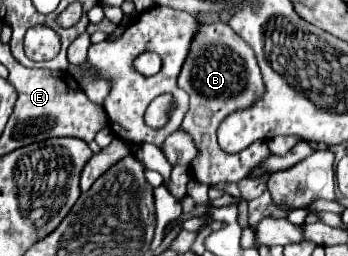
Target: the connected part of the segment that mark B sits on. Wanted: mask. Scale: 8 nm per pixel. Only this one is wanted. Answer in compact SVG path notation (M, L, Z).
M200 21L200 29L196 31L198 33L196 37L192 37L188 61L184 61L184 69L178 77L178 87L190 95L190 109L180 129L192 137L198 149L198 155L190 165L194 179L212 187L218 183L244 179L264 157L268 157L270 151L265 140L258 140L234 155L224 153L216 143L216 129L222 119L238 107L248 107L250 103L260 99L264 93L264 83L252 49L226 23Z

